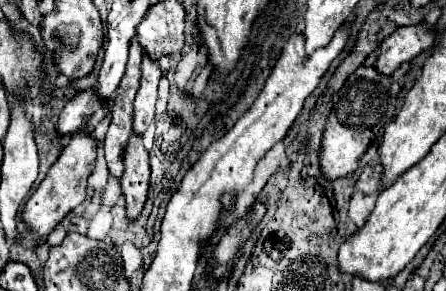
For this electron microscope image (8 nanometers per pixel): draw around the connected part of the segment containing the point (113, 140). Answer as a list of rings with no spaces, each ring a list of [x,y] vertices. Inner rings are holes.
[[[131,39],[129,47],[129,61],[127,71],[119,83],[119,91],[111,101],[111,125],[105,135],[105,159],[113,177],[123,175],[123,149],[131,135],[131,121],[133,121],[133,99],[139,89],[141,79],[141,57],[143,47],[137,39]]]

